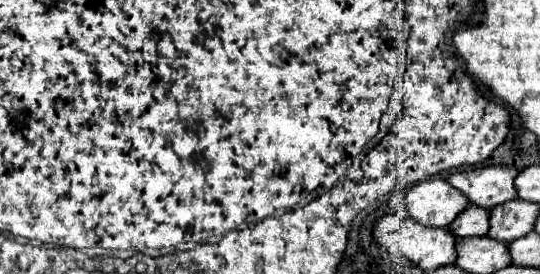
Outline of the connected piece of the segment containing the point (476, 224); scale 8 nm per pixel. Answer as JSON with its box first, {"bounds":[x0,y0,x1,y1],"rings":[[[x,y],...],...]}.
{"bounds":[449,207,489,237],"rings":[[[467,207],[449,225],[449,231],[455,237],[483,237],[489,229],[489,225],[485,223],[485,215],[489,215],[489,211],[481,211],[481,207]]]}

